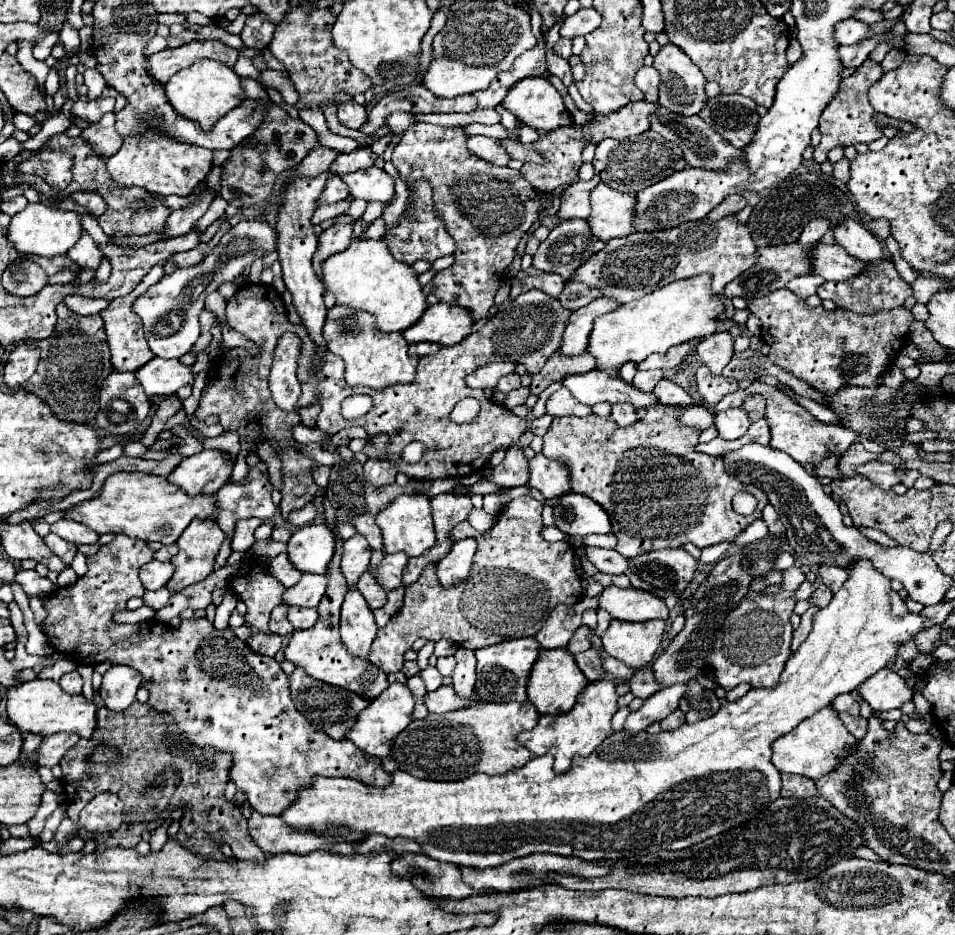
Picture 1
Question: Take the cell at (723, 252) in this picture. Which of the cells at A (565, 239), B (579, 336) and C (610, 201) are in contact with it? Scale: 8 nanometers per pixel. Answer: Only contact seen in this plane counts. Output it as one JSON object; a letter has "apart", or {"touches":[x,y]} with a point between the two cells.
{"A":{"touches":[585,261]},"B":{"touches":[611,300]},"C":{"touches":[619,237]}}

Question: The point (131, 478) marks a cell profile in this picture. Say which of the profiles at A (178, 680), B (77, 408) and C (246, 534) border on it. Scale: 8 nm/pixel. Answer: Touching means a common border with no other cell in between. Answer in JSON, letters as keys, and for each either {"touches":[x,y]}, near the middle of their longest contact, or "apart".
{"A":{"touches":[132,537]},"B":"apart","C":"apart"}

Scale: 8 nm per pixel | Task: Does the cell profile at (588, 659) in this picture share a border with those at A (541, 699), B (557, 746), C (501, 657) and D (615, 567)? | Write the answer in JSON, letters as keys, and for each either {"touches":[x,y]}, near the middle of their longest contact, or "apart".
{"A":{"touches":[580,669]},"B":{"touches":[598,679]},"C":"apart","D":"apart"}

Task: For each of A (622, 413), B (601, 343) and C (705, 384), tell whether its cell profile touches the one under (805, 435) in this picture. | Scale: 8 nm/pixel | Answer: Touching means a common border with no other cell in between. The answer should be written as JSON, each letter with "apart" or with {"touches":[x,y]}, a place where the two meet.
{"A":"apart","B":"apart","C":{"touches":[723,397]}}

